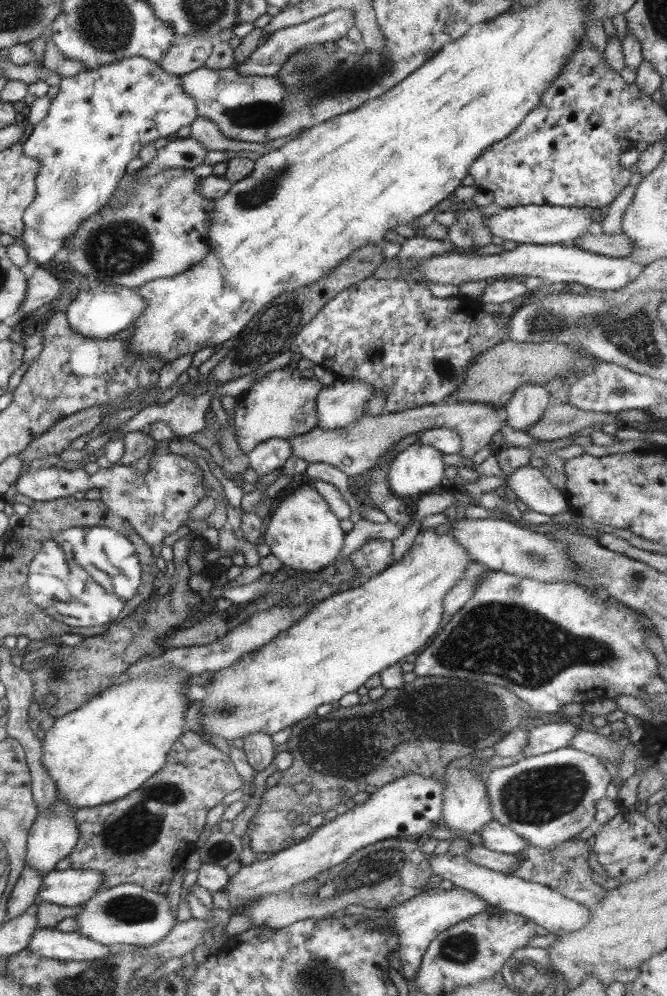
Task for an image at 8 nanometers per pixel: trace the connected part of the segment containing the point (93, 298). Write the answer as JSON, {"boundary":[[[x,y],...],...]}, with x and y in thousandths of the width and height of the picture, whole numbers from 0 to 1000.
{"boundary":[[[145,283],[142,289],[118,292],[96,314],[108,333],[115,333],[132,340],[157,341],[172,334],[195,329],[199,322],[214,314],[216,309],[214,299],[202,290]]]}

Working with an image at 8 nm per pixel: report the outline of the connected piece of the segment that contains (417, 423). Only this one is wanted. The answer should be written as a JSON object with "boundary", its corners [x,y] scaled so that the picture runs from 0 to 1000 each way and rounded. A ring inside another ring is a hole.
{"boundary":[[[667,402],[658,406],[612,411],[595,415],[576,415],[564,418],[541,418],[522,428],[508,431],[487,432],[478,429],[463,432],[451,438],[433,440],[436,458],[445,458],[465,464],[489,464],[502,468],[520,479],[532,479],[556,471],[565,460],[591,445],[594,446],[610,436],[631,434],[649,430],[672,430],[682,433],[691,442],[688,458],[709,459],[715,452],[733,444],[747,441],[751,428],[757,426],[754,411],[717,405],[682,405]]]}

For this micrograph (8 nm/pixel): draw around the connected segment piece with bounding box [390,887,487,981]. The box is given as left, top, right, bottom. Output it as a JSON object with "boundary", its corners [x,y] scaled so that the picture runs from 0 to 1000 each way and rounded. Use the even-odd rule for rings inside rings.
{"boundary":[[[679,891],[670,895],[658,892],[643,893],[585,912],[588,932],[598,940],[595,959],[601,967],[600,978],[606,984],[619,983],[627,976],[631,962],[646,943],[664,934],[670,934],[673,930],[724,916],[729,910],[730,907],[720,904],[712,898]]]}

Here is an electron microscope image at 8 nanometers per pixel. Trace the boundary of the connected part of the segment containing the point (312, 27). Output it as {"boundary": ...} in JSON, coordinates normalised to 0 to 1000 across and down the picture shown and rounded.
{"boundary":[[[505,8],[474,16],[472,18],[411,30],[397,42],[390,43],[376,52],[376,55],[361,63],[351,66],[355,74],[361,76],[396,76],[409,77],[412,73],[421,69],[421,65],[427,64],[430,57],[439,55],[442,51],[454,47],[475,45],[477,43],[490,43],[508,40],[513,36],[519,36],[520,30],[529,26],[529,13],[523,9]]]}

